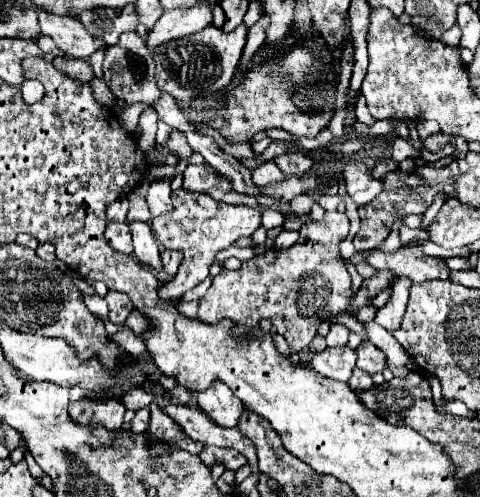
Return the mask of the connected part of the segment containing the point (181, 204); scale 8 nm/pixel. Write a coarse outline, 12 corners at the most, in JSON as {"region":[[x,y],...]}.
{"region":[[177,189],[151,221],[183,251],[159,295],[179,299],[209,275],[217,251],[261,225],[261,211]]}

